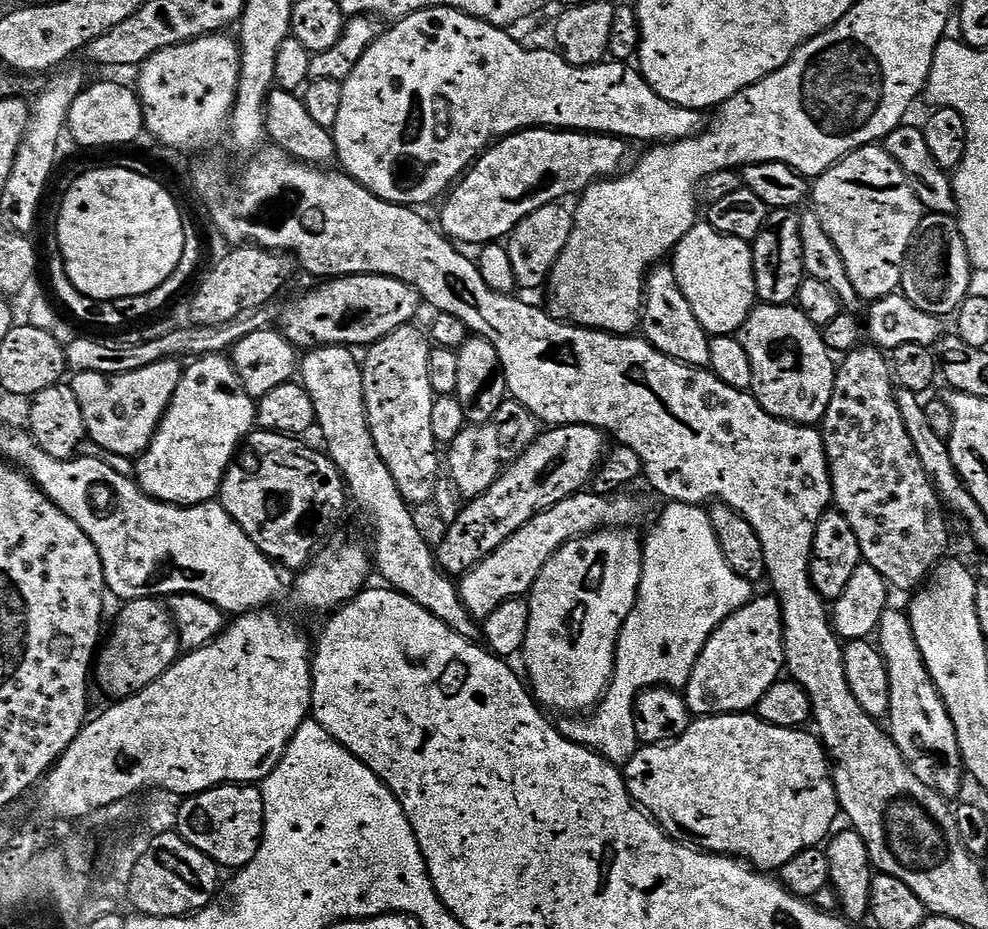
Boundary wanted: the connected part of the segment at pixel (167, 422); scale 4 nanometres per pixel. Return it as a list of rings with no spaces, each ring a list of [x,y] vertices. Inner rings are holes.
[[[227,355],[201,356],[191,361],[192,365],[183,369],[178,390],[164,411],[160,425],[156,428],[150,446],[135,461],[134,479],[148,496],[163,504],[191,506],[215,501],[220,495],[220,484],[226,470],[232,465],[236,453],[248,433],[257,427],[257,401],[248,395],[242,386],[236,367]]]

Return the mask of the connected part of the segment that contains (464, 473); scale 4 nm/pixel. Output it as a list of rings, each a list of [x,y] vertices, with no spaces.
[[[505,399],[492,420],[485,424],[472,424],[460,432],[450,445],[452,453],[446,456],[446,468],[452,471],[452,480],[464,498],[481,496],[497,480],[501,471],[512,464],[536,441],[542,431],[536,417],[518,401]]]

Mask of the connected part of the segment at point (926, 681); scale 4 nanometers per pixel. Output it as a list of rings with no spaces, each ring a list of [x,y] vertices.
[[[889,608],[880,619],[876,640],[890,674],[890,710],[886,728],[898,746],[902,758],[918,774],[926,786],[930,786],[947,800],[954,800],[962,790],[966,778],[958,746],[957,730],[946,710],[945,702],[933,682],[915,640],[909,617],[895,608]]]

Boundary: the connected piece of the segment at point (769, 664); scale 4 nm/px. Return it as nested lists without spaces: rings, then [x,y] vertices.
[[[757,595],[712,631],[682,689],[693,717],[748,714],[785,671],[784,619],[775,595]]]

